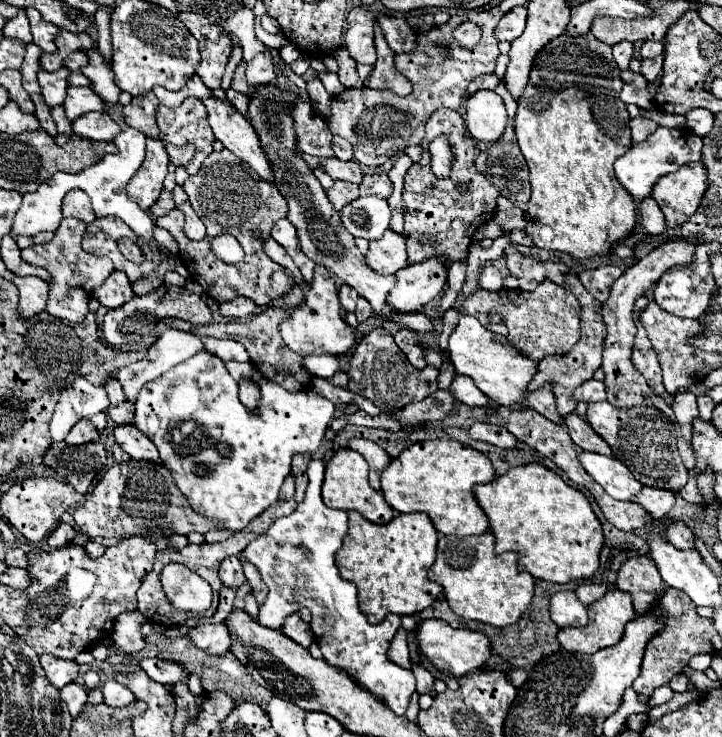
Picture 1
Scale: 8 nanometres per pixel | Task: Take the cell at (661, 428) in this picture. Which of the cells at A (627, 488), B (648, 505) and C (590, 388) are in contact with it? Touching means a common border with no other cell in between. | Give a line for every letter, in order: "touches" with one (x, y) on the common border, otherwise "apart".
A: touches (629, 470)
B: touches (660, 488)
C: touches (597, 401)

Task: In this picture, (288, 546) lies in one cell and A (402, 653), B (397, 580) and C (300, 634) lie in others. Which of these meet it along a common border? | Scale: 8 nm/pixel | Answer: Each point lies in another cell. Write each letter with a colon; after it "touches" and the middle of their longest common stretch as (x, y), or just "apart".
A: touches (388, 650)
B: touches (353, 583)
C: touches (287, 617)

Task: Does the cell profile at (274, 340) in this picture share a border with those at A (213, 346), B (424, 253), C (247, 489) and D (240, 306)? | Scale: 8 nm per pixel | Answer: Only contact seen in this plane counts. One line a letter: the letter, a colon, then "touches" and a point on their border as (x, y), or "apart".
A: touches (238, 343)
B: apart
C: touches (282, 385)
D: touches (251, 317)

